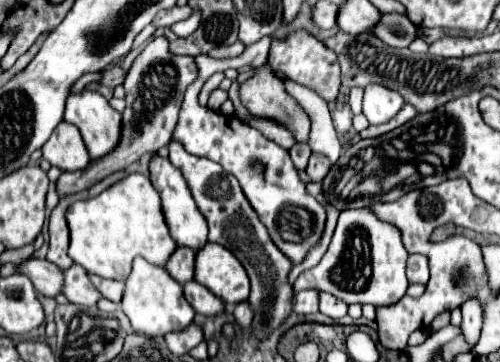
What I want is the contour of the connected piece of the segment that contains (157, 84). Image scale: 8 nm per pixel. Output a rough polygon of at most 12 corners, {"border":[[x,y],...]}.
{"border":[[156,36],[126,80],[122,138],[80,172],[64,172],[58,196],[126,170],[168,146],[194,58]]}

